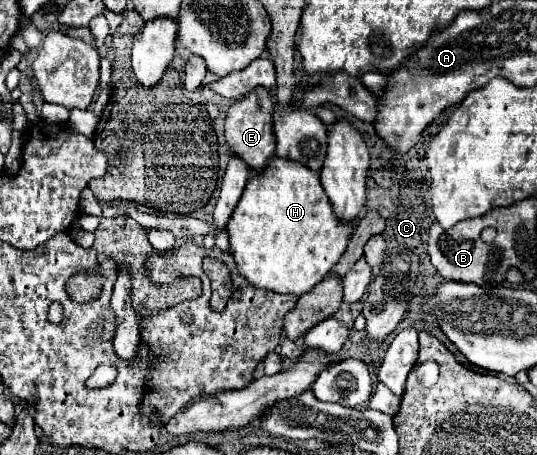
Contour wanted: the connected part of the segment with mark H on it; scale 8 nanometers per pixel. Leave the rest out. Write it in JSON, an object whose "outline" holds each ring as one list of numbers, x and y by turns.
{"outline":[[272,157,264,171,252,173,242,199,228,223,228,237,238,273,242,273,252,287,270,289,276,293,292,293,300,297,302,293,316,287,340,261,354,229,356,221,344,223,332,211,330,199,326,199,326,193,320,185,318,173,306,169,306,165,300,165,298,161]]}

